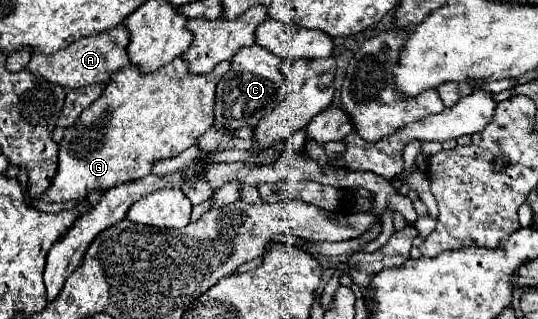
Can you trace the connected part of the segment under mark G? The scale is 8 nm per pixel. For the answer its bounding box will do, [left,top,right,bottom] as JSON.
[44,56,230,202]

